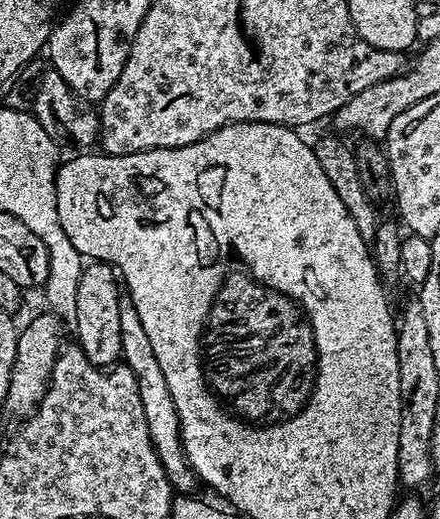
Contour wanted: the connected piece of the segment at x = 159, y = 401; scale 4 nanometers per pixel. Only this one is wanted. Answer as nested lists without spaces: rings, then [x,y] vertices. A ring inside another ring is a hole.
[[[127,295],[121,296],[119,301],[118,327],[122,331],[120,348],[122,361],[130,371],[134,371],[136,376],[138,395],[142,395],[146,427],[150,431],[154,451],[166,471],[173,490],[180,495],[195,494],[198,478],[194,470],[189,467],[184,454],[180,438],[180,420],[178,411],[174,407],[174,395],[170,395],[170,387],[166,387],[166,375],[162,375],[162,367],[158,367],[158,359],[154,356],[154,347],[150,347],[150,339],[142,327],[142,319],[138,319],[138,311],[134,310],[133,301]]]

